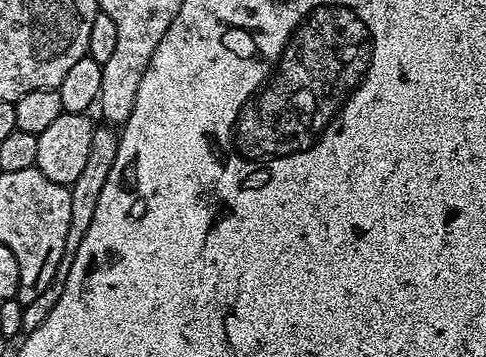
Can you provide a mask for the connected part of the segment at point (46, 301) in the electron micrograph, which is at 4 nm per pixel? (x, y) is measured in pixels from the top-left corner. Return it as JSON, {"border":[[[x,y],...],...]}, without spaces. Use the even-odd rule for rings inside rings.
{"border":[[[95,127],[92,134],[92,150],[88,150],[88,163],[85,164],[80,178],[76,178],[76,182],[69,185],[72,194],[72,222],[68,226],[68,239],[64,242],[64,255],[60,258],[60,266],[56,266],[56,278],[52,278],[48,290],[44,290],[44,294],[40,294],[40,298],[21,305],[21,331],[23,333],[36,330],[36,326],[40,326],[40,322],[44,322],[44,318],[48,318],[48,314],[52,314],[52,306],[56,306],[56,302],[60,302],[62,283],[65,282],[68,270],[72,266],[72,258],[76,254],[76,250],[80,250],[80,242],[84,242],[84,234],[88,234],[88,226],[92,226],[92,214],[96,214],[96,202],[100,199],[100,190],[104,190],[104,181],[108,178],[108,170],[112,170],[112,162],[116,162],[118,138],[119,133],[113,127]]]}

